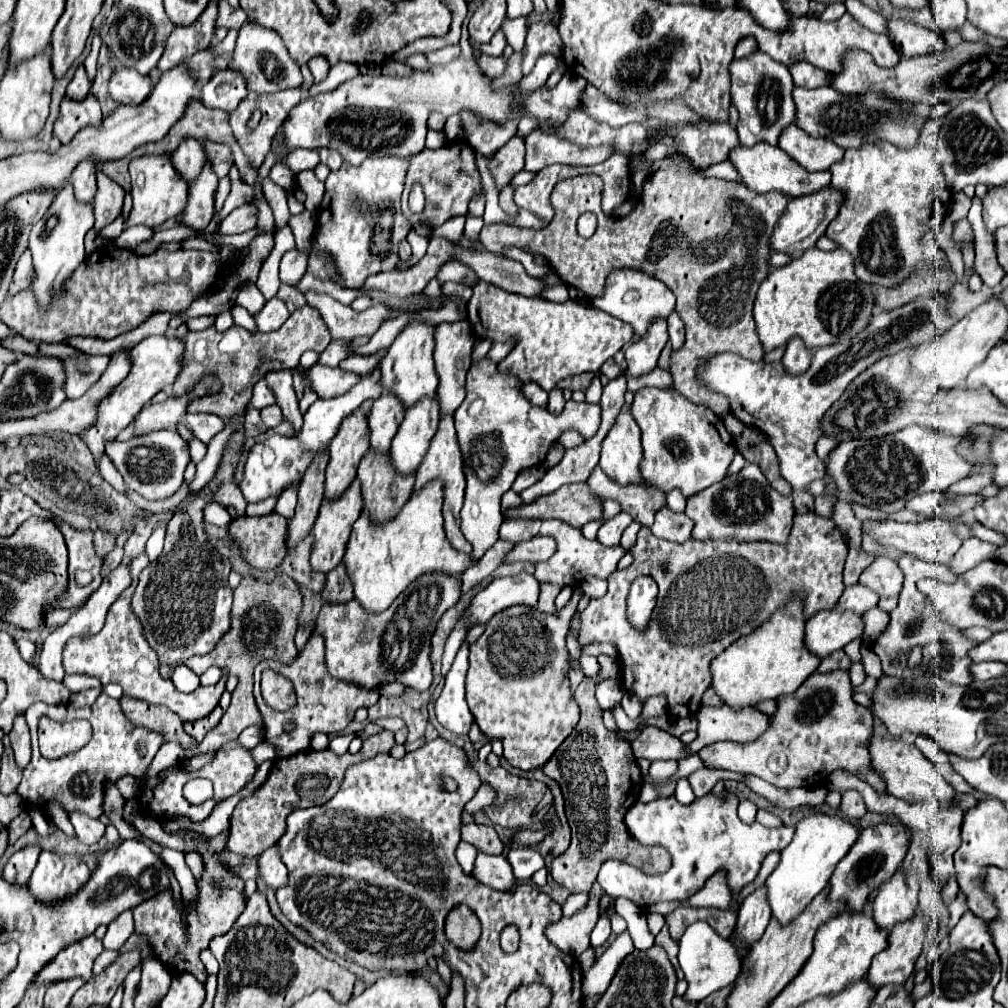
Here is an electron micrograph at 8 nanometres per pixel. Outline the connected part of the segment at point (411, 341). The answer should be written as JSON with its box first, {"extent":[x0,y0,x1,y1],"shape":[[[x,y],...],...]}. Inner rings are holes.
{"extent":[382,320,438,406],"shape":[[[412,320],[408,326],[396,336],[392,346],[386,350],[382,358],[382,386],[386,392],[396,394],[404,406],[412,406],[424,396],[434,396],[438,388],[438,374],[434,368],[434,324]]]}

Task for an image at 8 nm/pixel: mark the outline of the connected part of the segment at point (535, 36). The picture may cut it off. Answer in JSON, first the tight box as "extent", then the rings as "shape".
{"extent":[522,22,562,74],"shape":[[[538,22],[538,24],[530,26],[528,36],[526,36],[526,54],[522,60],[524,74],[530,74],[530,70],[534,68],[534,62],[544,52],[552,52],[554,56],[560,56],[562,54],[562,38],[560,38],[556,26]]]}

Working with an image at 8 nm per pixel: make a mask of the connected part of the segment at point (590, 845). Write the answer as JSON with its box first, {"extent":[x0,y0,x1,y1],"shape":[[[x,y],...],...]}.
{"extent":[542,656,670,894],"shape":[[[598,656],[598,664],[598,676],[584,678],[574,692],[574,698],[582,710],[578,726],[554,752],[550,762],[546,762],[546,766],[542,768],[546,776],[560,784],[566,802],[566,818],[572,830],[572,844],[564,854],[554,858],[550,874],[560,886],[568,888],[574,894],[588,892],[592,888],[602,862],[606,862],[608,858],[624,860],[648,874],[666,872],[670,868],[670,856],[662,848],[628,848],[632,836],[624,824],[624,814],[630,806],[638,802],[642,772],[630,750],[630,742],[606,730],[602,722],[602,708],[598,706],[598,700],[594,696],[598,682],[620,678],[620,664],[616,658],[610,656]]]}

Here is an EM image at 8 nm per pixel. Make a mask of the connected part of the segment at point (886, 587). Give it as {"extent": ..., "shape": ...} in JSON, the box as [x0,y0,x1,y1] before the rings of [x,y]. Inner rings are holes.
{"extent":[860,556,902,598],"shape":[[[878,556],[860,576],[864,586],[870,586],[880,598],[898,596],[902,590],[902,570],[898,564],[888,556]]]}

